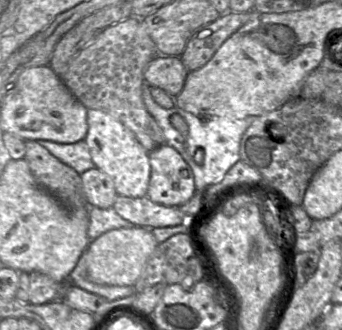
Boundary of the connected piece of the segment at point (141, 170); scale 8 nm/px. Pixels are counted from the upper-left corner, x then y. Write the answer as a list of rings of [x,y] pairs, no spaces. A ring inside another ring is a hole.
[[[96,109],[87,111],[88,132],[84,139],[96,168],[114,182],[118,196],[140,198],[147,195],[150,164],[149,152],[139,143],[134,133],[109,114]]]

